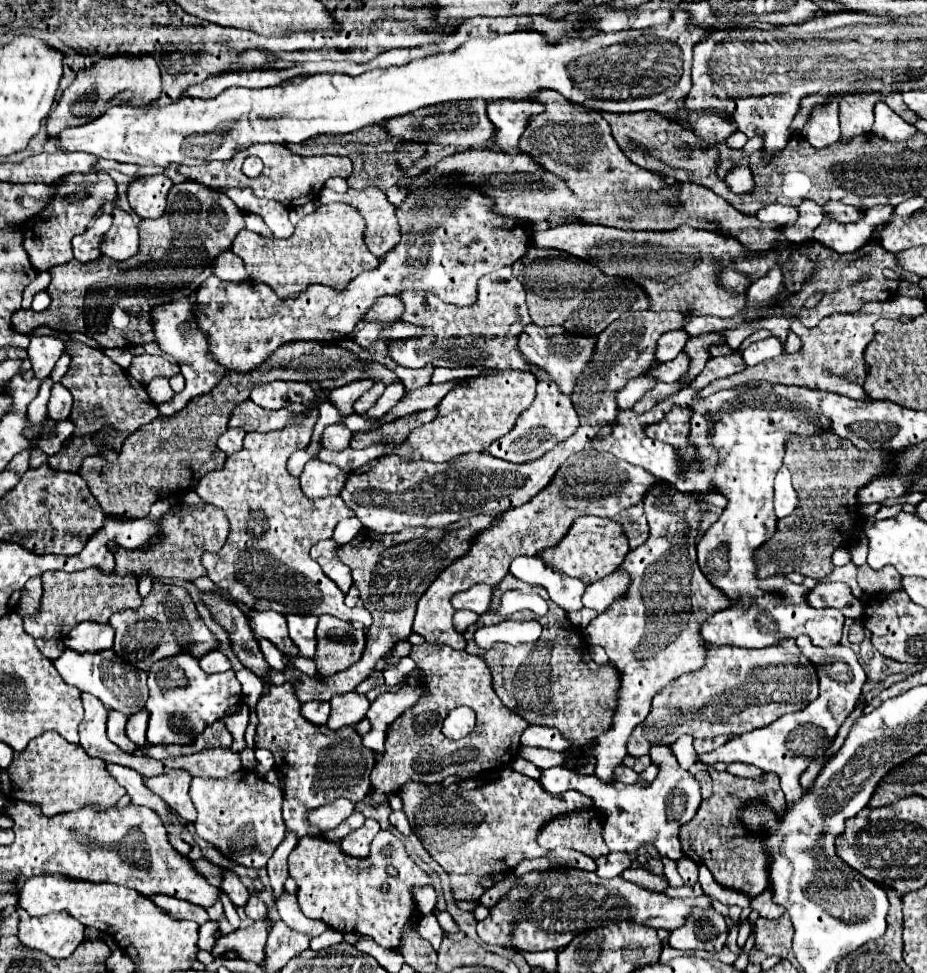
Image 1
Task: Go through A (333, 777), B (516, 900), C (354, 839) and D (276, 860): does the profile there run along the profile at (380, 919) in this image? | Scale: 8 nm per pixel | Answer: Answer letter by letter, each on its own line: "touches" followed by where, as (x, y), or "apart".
A: touches (308, 836)
B: apart
C: touches (359, 856)
D: touches (288, 857)

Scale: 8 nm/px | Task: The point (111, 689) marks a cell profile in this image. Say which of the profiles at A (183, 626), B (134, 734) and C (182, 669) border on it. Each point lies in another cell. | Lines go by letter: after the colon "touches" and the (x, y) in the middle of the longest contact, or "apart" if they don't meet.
A: touches (127, 661)
B: touches (137, 712)
C: touches (147, 689)

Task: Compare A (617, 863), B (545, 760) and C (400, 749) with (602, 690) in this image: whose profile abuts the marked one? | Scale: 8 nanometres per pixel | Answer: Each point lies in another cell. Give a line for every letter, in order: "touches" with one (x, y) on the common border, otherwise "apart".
A: apart
B: touches (566, 758)
C: touches (494, 687)

